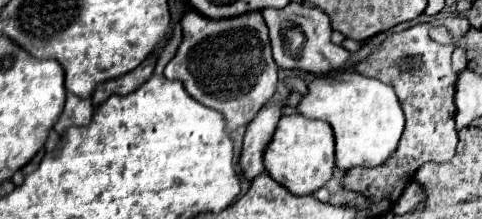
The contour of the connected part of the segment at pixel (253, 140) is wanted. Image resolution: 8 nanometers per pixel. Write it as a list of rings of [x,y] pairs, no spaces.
[[[265,105],[257,117],[247,125],[245,141],[241,147],[241,171],[247,181],[253,181],[257,175],[265,171],[263,167],[263,151],[269,139],[273,137],[275,125],[281,117],[281,107],[279,105]]]

